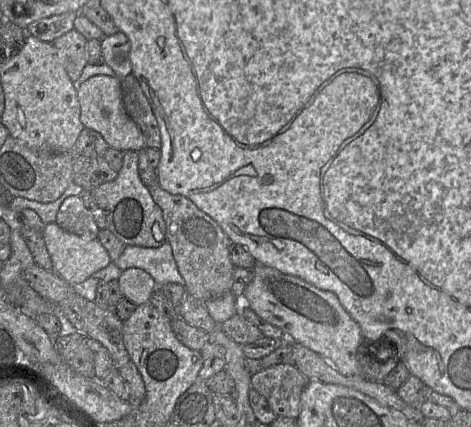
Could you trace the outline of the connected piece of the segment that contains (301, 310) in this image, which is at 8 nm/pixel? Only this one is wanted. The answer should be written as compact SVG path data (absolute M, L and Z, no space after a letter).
M256 264L252 272L253 278L242 296L242 306L250 307L263 320L279 327L285 339L300 343L319 354L342 375L360 376L358 350L364 338L358 323L333 292L261 264Z

